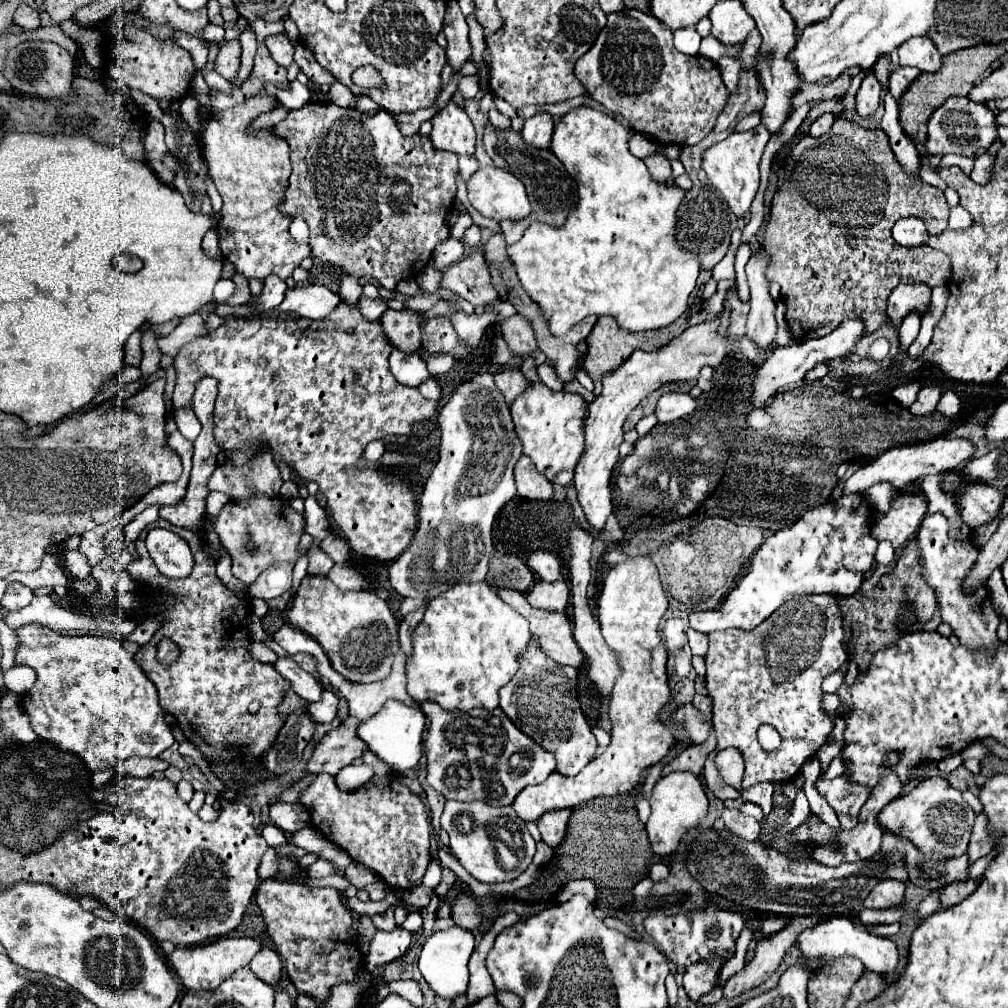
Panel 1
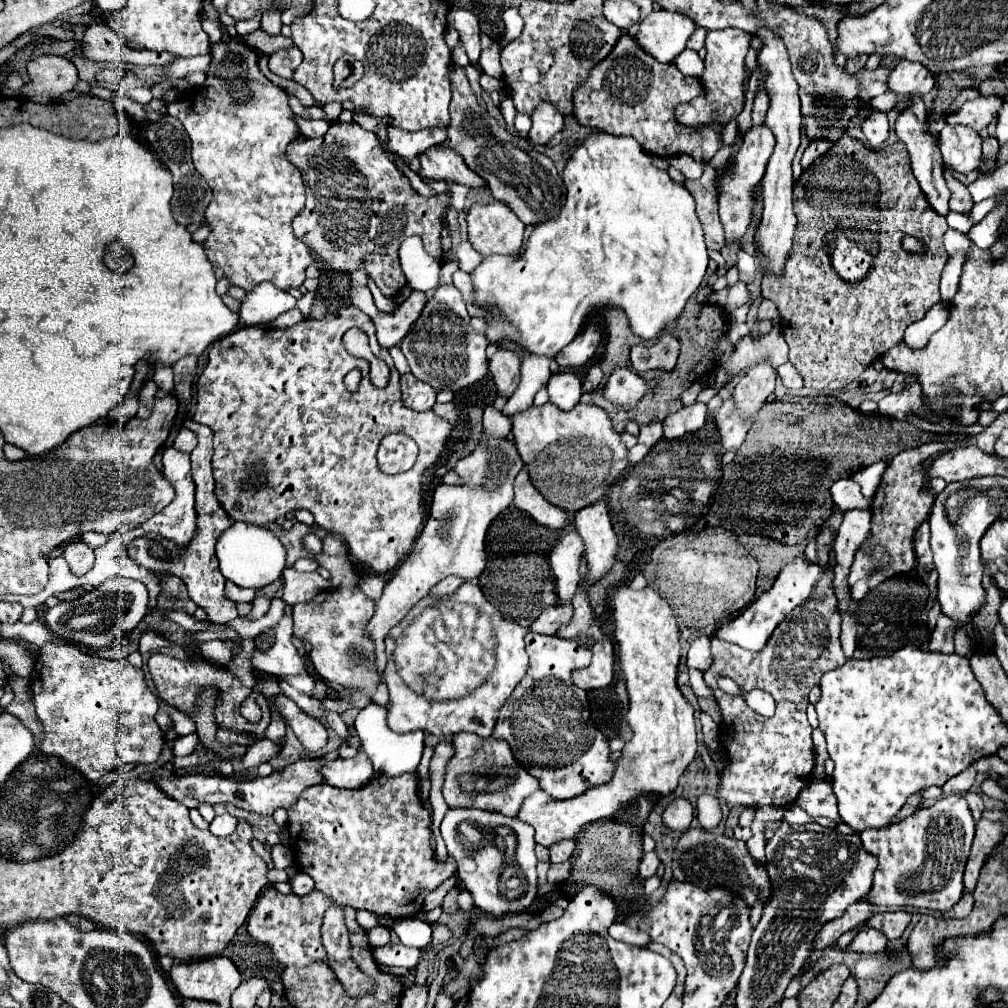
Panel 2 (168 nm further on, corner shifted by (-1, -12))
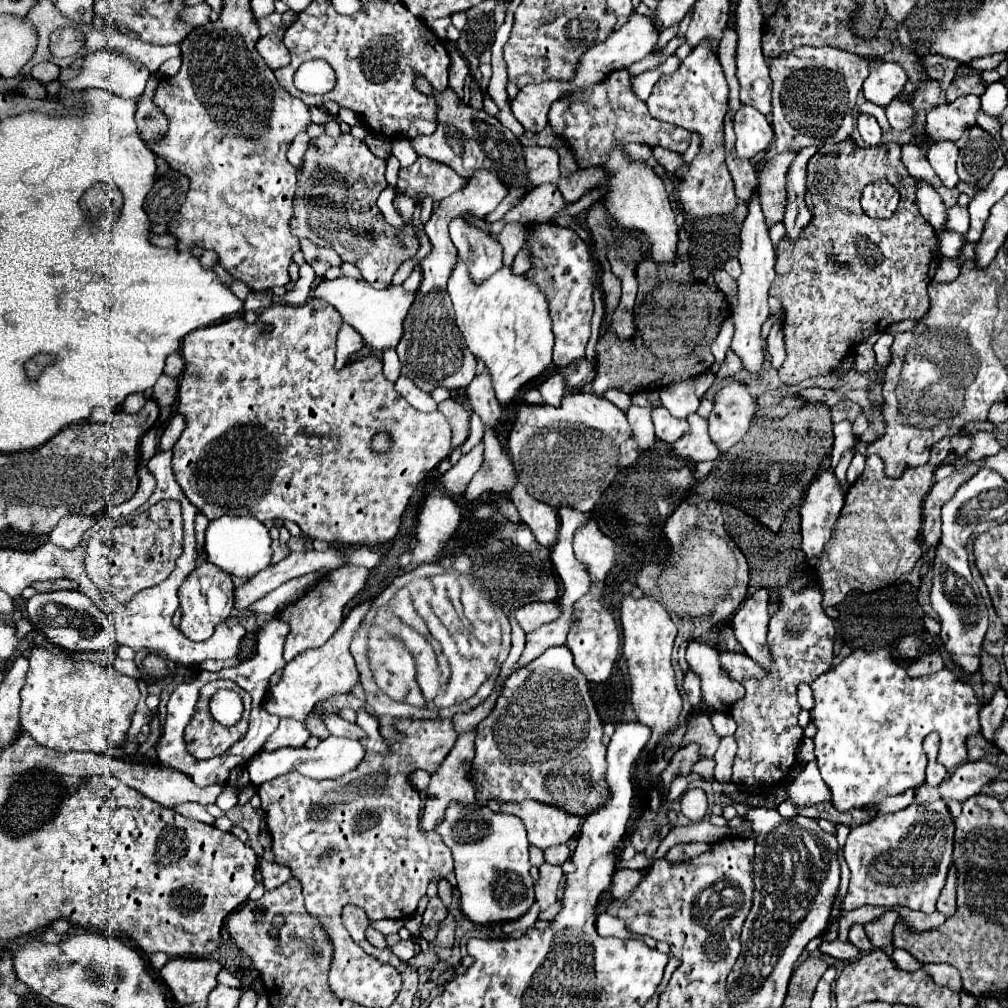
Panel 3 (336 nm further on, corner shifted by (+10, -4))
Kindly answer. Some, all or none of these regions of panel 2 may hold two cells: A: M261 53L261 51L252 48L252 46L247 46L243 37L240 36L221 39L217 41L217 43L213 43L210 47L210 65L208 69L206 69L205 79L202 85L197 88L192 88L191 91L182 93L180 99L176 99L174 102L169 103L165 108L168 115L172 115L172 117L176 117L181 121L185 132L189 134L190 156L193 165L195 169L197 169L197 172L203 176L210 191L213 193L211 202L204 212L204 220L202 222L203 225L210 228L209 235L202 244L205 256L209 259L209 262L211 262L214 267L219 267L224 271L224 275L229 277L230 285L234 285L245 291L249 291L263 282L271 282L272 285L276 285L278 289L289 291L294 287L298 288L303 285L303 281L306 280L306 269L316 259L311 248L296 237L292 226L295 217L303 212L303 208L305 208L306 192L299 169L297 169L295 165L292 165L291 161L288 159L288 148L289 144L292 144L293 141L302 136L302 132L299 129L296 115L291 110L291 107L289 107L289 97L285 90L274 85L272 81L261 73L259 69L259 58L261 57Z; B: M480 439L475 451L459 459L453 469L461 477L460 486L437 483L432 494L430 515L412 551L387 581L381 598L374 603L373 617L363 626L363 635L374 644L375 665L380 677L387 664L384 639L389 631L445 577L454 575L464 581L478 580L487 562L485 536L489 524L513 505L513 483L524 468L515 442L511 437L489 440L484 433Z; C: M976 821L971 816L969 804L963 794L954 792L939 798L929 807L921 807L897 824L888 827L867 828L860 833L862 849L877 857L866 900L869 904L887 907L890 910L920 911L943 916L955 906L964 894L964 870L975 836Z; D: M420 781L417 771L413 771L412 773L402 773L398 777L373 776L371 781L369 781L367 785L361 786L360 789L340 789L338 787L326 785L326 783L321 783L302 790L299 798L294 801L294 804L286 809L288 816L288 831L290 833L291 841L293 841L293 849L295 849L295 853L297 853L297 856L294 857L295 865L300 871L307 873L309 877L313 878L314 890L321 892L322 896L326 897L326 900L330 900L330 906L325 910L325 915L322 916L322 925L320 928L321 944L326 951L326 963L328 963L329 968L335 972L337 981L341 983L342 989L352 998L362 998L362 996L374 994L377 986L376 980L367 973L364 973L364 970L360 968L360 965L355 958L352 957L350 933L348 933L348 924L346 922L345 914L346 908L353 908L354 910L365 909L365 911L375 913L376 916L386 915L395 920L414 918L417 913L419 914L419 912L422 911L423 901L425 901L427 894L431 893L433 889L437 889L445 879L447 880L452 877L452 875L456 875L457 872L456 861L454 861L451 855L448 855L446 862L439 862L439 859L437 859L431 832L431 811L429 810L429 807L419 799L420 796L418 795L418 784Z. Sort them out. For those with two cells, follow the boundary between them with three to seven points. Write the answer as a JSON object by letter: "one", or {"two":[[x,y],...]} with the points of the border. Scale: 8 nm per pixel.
{"A":"one","B":"one","C":"one","D":"one"}

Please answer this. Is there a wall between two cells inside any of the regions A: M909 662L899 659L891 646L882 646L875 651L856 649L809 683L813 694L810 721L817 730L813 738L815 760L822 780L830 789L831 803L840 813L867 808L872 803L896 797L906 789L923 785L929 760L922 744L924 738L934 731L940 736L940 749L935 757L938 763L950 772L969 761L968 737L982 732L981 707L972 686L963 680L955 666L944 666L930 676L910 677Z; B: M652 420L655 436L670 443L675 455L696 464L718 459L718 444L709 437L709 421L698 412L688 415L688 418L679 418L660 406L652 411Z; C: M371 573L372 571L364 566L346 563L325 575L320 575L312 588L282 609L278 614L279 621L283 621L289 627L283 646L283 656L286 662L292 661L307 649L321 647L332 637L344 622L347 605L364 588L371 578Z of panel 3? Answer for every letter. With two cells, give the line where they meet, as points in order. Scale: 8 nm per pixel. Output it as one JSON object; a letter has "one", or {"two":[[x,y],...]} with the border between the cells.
{"A":"one","B":{"two":[[687,418],[687,431],[672,445]]},"C":"one"}

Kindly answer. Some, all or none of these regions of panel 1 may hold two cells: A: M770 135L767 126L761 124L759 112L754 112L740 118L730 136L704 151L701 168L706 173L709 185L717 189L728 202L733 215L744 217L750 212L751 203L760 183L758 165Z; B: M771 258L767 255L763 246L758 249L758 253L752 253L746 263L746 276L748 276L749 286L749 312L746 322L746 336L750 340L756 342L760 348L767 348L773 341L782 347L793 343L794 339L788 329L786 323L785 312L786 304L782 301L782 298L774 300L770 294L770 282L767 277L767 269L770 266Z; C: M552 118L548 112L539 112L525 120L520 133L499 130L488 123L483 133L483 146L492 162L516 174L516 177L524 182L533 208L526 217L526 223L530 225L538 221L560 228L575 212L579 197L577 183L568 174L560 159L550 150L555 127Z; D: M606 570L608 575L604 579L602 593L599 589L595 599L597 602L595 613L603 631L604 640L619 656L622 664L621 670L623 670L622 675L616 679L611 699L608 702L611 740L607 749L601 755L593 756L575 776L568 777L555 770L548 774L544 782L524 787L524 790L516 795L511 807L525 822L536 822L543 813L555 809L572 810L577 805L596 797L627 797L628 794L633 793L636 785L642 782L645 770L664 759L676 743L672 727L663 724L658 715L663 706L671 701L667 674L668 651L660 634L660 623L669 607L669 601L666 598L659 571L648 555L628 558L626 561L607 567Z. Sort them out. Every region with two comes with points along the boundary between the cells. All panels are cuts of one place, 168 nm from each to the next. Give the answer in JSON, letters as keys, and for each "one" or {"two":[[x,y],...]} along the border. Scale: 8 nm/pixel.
{"A":{"two":[[761,124],[757,124],[753,128],[742,132],[734,132]]},"B":{"two":[[775,300],[773,317],[775,319],[776,333],[773,338],[774,340]]},"C":{"two":[[521,132],[521,138],[532,147],[549,149]]},"D":"one"}

